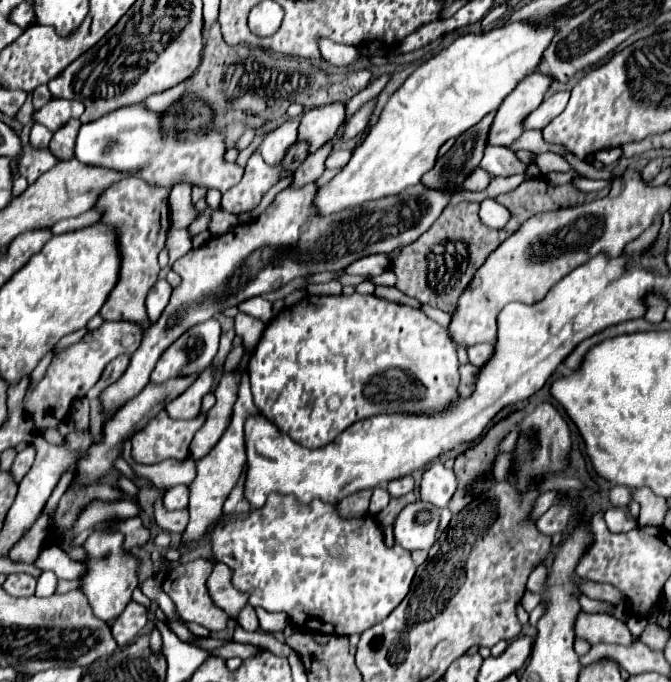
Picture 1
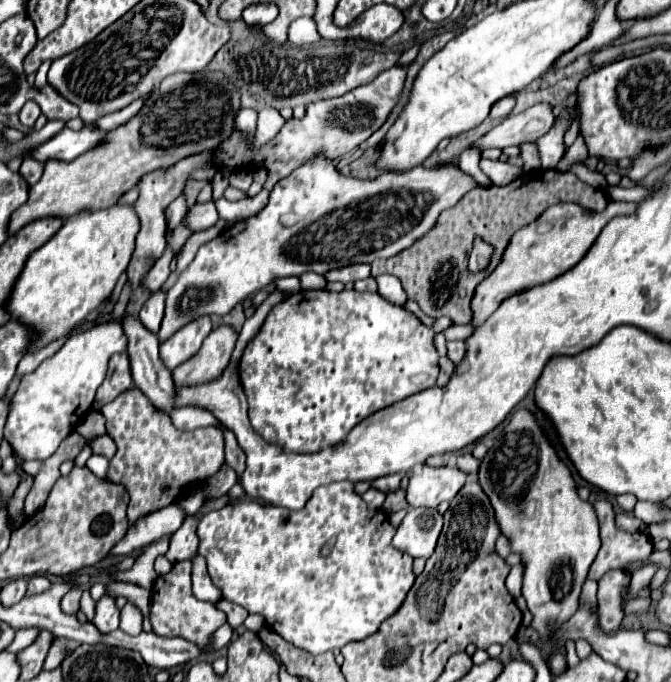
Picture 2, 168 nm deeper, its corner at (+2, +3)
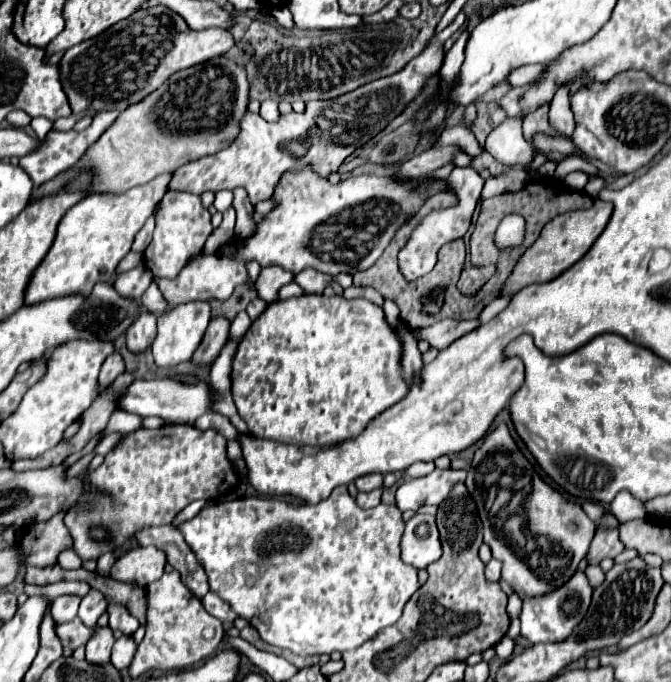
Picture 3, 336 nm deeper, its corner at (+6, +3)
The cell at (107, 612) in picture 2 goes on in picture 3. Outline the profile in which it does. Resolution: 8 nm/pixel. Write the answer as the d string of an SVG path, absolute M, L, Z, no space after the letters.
M94 627L94 635L86 643L86 659L92 663L104 663L110 659L110 651L114 645L114 633L110 627Z

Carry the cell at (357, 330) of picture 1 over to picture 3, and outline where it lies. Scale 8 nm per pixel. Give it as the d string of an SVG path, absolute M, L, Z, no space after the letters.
M302 295L302 297L270 303L264 309L264 313L246 331L242 341L238 343L238 353L236 353L234 365L232 365L232 399L236 403L238 415L246 421L250 433L256 435L256 437L270 439L270 441L276 441L276 443L286 443L286 445L292 443L292 445L320 445L320 447L326 447L326 445L336 445L336 443L348 441L352 437L358 437L374 415L382 413L390 405L404 399L408 395L408 389L410 389L410 381L402 373L402 341L398 339L396 329L386 321L384 309L374 305L368 299L346 299L344 295L334 295L334 297Z

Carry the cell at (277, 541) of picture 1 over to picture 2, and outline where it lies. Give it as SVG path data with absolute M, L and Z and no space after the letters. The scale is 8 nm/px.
M340 481L340 483L332 483L332 485L316 489L302 511L290 511L290 509L284 509L284 507L266 505L266 503L260 503L260 501L252 501L252 499L236 499L236 501L232 499L226 507L210 511L200 519L200 523L198 523L198 539L200 539L198 555L202 555L206 559L212 583L222 591L222 597L242 605L248 613L262 615L266 619L266 627L272 629L274 633L278 633L290 645L304 649L310 655L320 655L320 653L326 653L326 651L342 649L350 641L362 641L362 639L370 637L372 633L378 631L382 621L386 621L390 615L394 615L402 607L406 593L414 585L416 575L412 573L410 555L392 547L394 533L396 533L396 529L392 527L392 523L390 523L390 519L384 511L370 511L366 507L366 503L362 503L362 497L354 491L354 485L350 481Z

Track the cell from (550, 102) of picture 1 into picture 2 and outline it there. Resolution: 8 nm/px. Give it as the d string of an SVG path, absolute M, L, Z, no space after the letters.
M538 103L524 113L506 117L502 123L498 123L494 129L490 129L486 135L476 139L472 143L474 149L490 149L490 147L510 147L520 145L526 141L536 141L544 137L554 125L554 113L552 107L546 103Z

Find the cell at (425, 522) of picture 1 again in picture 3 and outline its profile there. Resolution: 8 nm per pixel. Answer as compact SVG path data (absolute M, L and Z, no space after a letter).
M416 513L412 519L408 519L400 541L400 549L402 561L416 569L424 569L432 561L436 561L442 555L436 517Z

